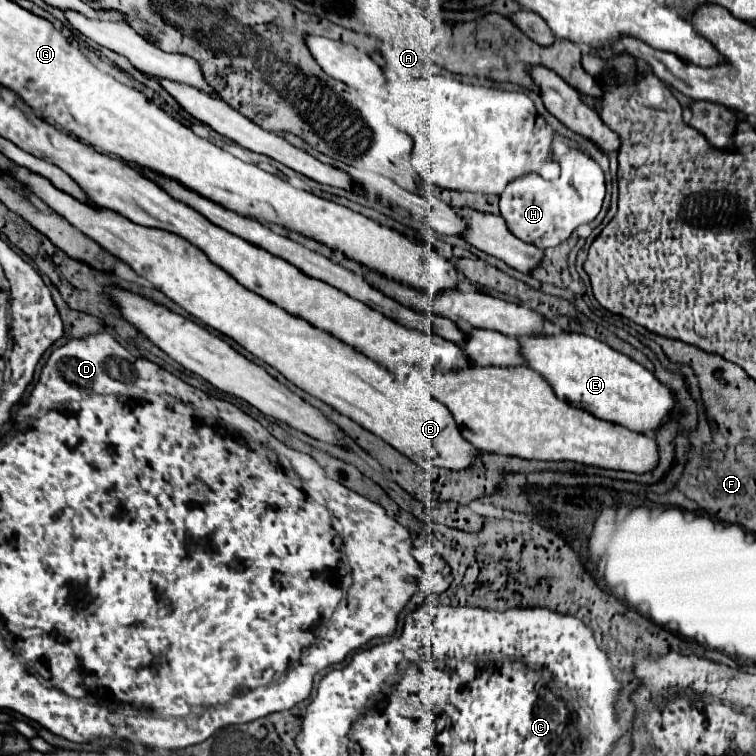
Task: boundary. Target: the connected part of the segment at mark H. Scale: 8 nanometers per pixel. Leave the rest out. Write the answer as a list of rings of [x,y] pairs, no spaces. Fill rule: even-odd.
[[[566,149],[554,157],[558,157],[562,167],[558,181],[544,181],[534,175],[520,177],[518,181],[512,181],[500,197],[500,215],[504,217],[508,229],[518,239],[532,243],[538,249],[564,243],[578,225],[590,223],[600,213],[604,199],[604,173],[588,153]]]

